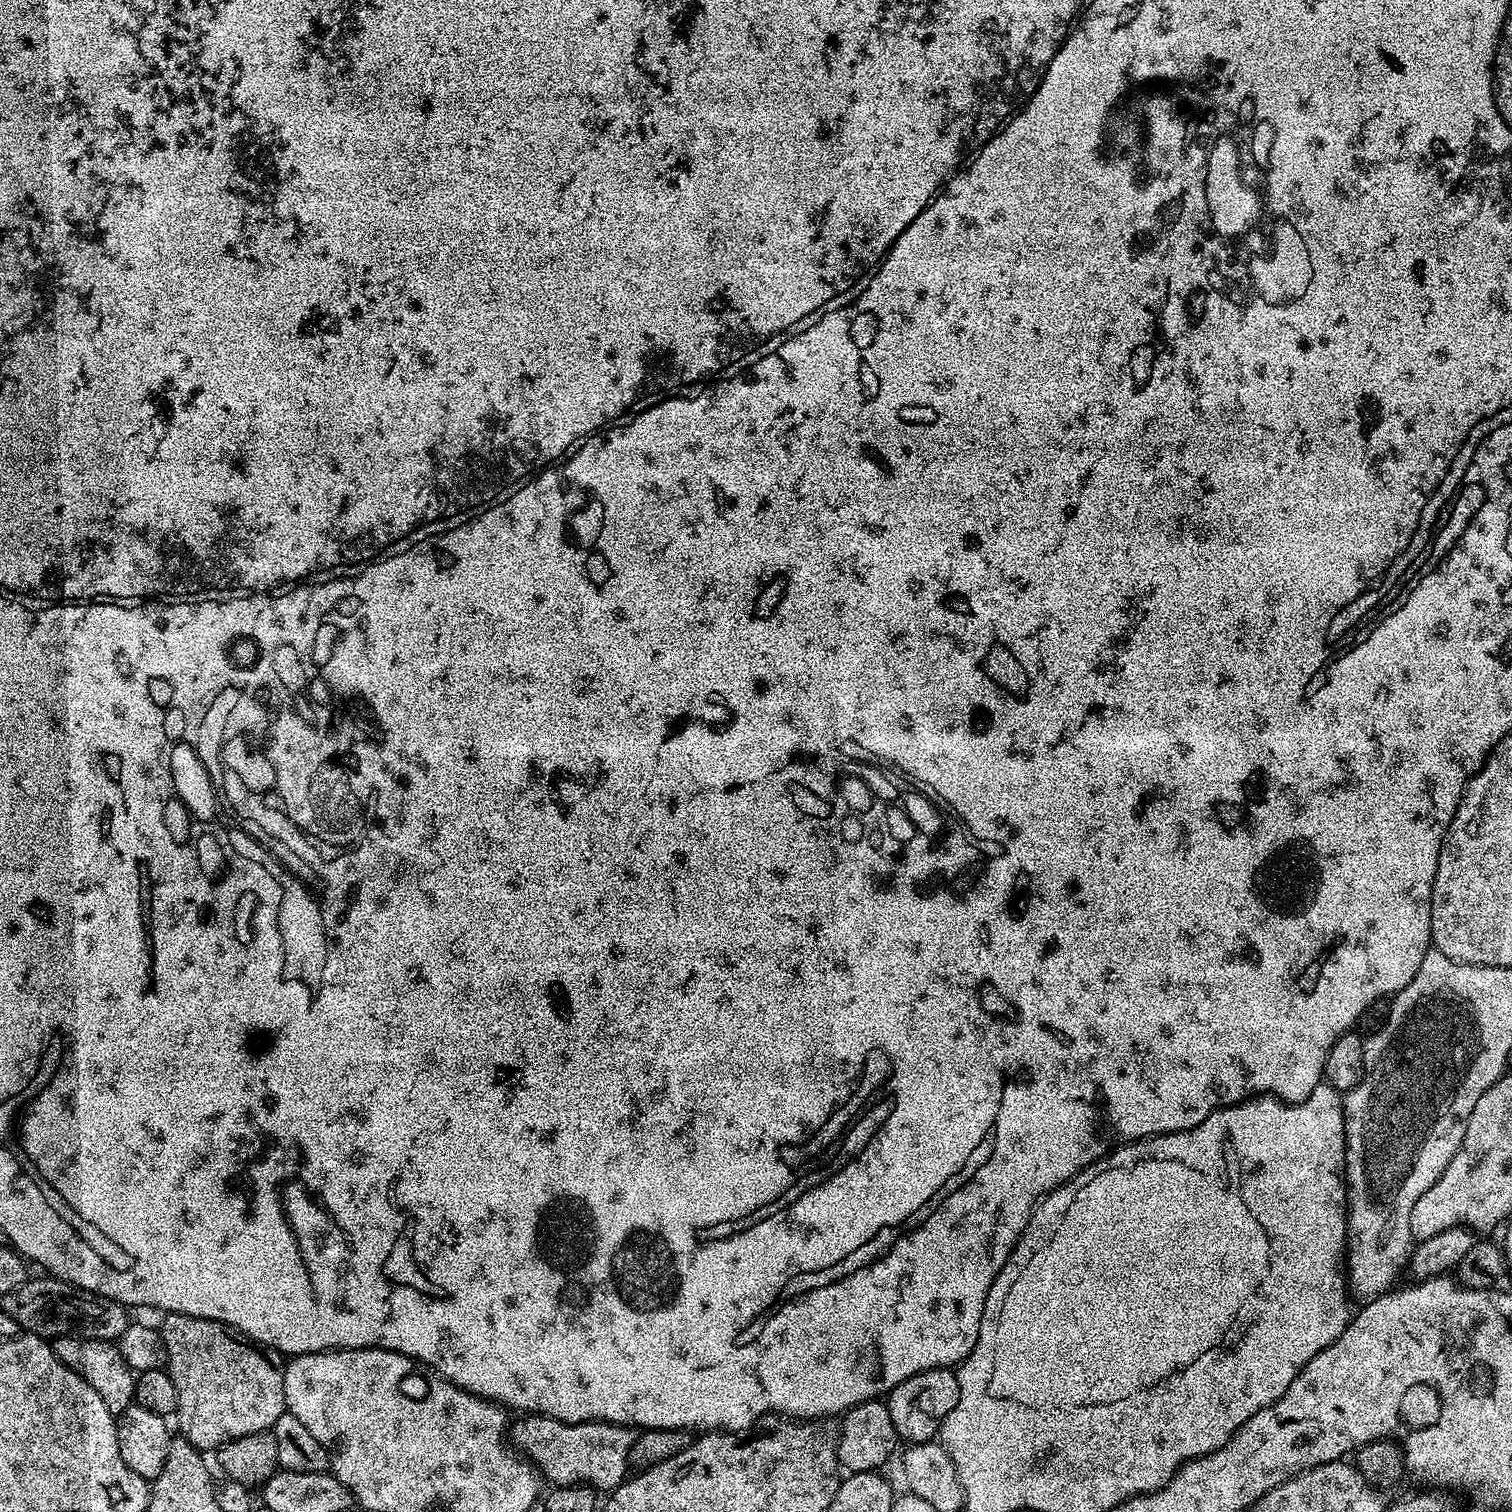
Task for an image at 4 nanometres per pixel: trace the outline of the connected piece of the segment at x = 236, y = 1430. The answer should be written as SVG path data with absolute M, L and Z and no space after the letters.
M167 1313L158 1324L162 1342L166 1342L166 1371L177 1395L174 1420L180 1423L179 1435L201 1450L219 1449L221 1444L246 1434L258 1434L272 1429L274 1422L285 1412L285 1357L273 1348L257 1344L236 1328L217 1320L198 1318L190 1314Z

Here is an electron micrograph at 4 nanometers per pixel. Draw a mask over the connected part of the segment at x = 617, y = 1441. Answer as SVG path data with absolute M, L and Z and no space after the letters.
M539 1414L525 1415L510 1428L511 1443L531 1461L537 1473L547 1483L549 1480L549 1485L552 1486L586 1484L597 1490L618 1487L624 1483L630 1472L628 1459L633 1439L633 1429L622 1424L567 1424L565 1420L555 1420L553 1416Z

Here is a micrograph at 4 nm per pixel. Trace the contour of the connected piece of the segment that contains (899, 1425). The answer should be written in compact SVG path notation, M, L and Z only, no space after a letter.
M931 1368L906 1378L906 1382L902 1382L886 1396L886 1403L890 1410L890 1422L894 1422L897 1437L908 1444L927 1444L935 1441L946 1414L950 1414L950 1410L954 1410L959 1393L958 1378L952 1368Z

